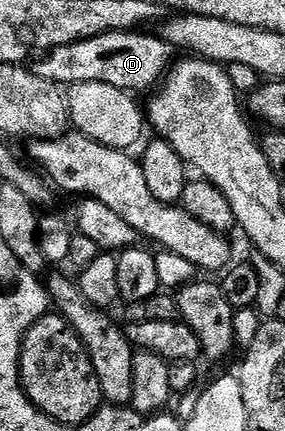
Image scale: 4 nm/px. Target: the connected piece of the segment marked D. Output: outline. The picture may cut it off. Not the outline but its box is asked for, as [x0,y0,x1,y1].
[34,31,174,95]

